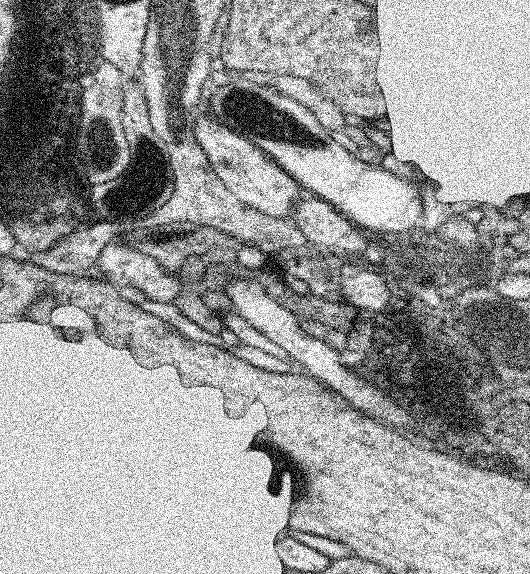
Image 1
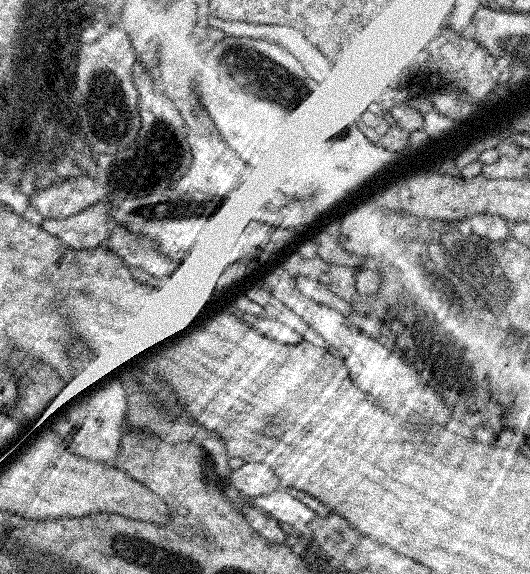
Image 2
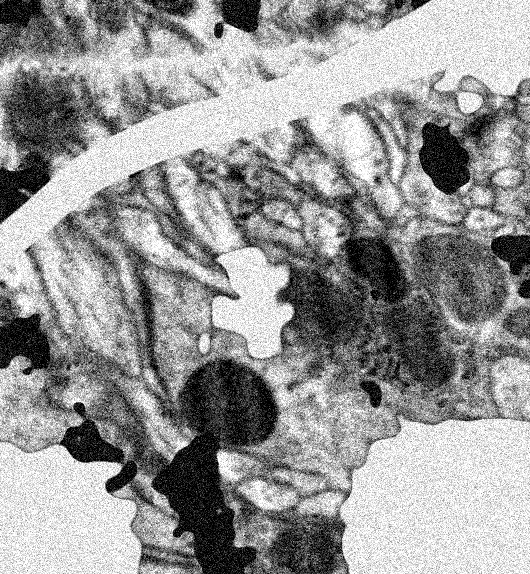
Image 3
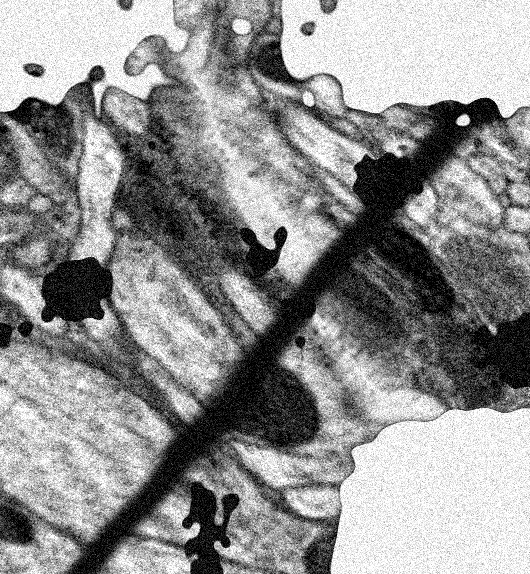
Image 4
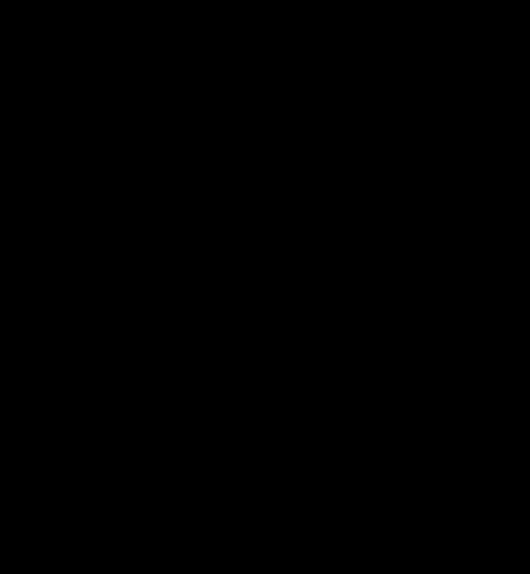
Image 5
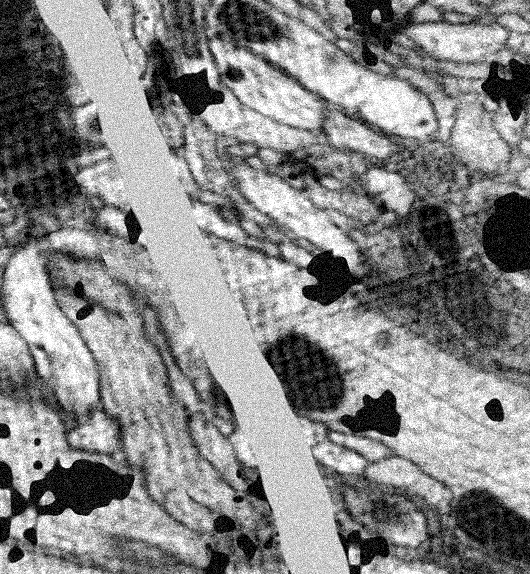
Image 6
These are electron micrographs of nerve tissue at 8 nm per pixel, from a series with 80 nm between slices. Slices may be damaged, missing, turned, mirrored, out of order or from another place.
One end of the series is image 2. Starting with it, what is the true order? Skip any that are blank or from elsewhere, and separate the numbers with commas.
2, 1, 6, 3, 4

